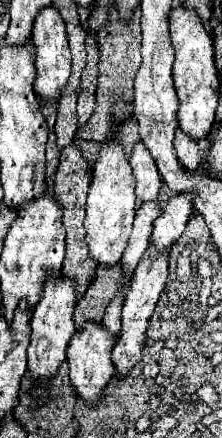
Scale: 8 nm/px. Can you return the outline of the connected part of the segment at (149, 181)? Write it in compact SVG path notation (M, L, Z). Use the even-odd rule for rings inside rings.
M144 144L134 146L132 156L130 156L130 166L132 166L134 180L136 180L136 198L140 202L156 200L160 186L162 186L162 176L156 168L154 158L144 148Z

